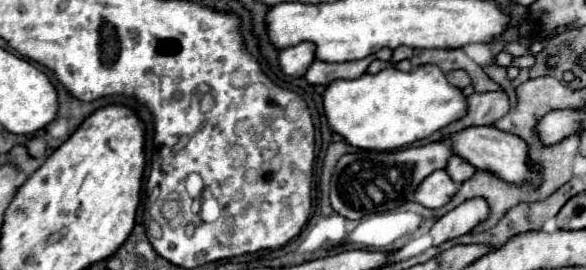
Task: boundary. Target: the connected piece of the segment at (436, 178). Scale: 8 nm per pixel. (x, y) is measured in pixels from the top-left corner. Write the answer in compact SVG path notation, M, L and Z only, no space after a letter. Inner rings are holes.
M439 170L427 176L427 180L423 180L419 192L415 192L415 202L423 204L425 208L441 208L455 196L457 190L459 184L451 180L447 170Z

